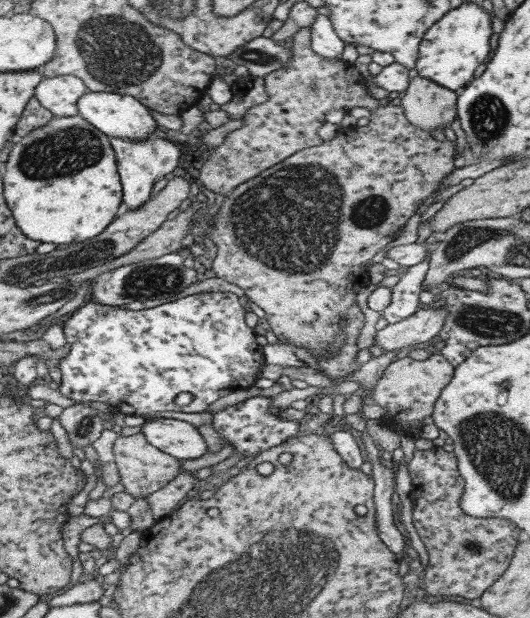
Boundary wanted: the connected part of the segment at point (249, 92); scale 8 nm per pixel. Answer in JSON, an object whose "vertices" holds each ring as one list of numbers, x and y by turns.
{"vertices":[[252,75,241,77,236,82,230,82,232,98,226,104,220,104,220,109,226,112,230,120,242,119,249,109,256,104,266,102,266,89,264,89,262,77]]}

